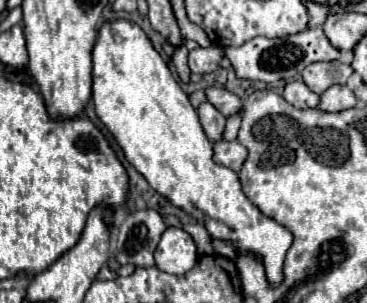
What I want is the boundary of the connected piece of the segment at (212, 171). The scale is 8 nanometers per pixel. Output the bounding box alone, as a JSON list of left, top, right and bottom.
[93,21,293,287]

